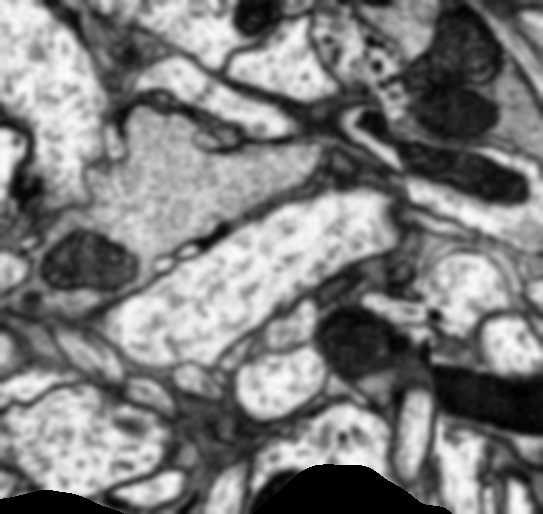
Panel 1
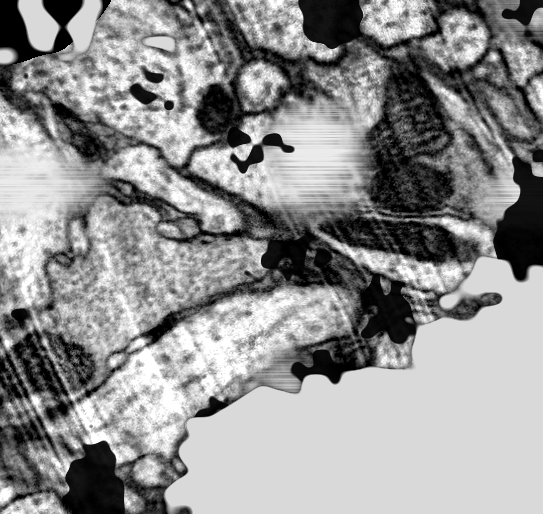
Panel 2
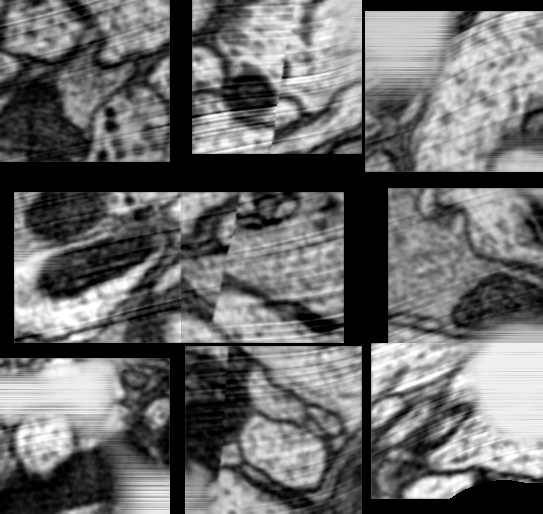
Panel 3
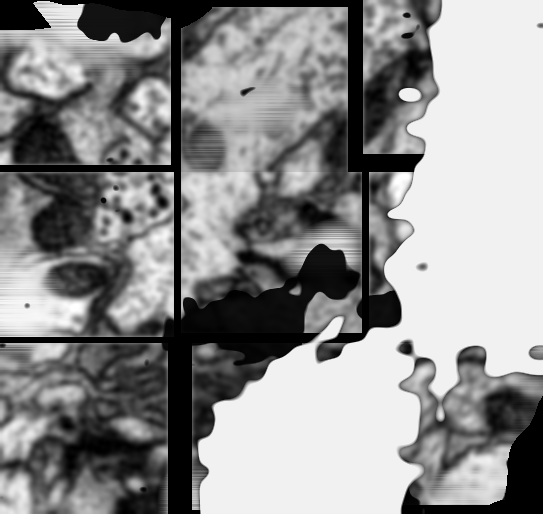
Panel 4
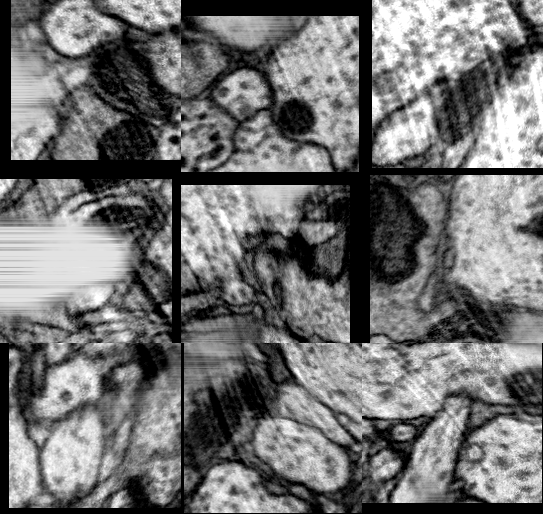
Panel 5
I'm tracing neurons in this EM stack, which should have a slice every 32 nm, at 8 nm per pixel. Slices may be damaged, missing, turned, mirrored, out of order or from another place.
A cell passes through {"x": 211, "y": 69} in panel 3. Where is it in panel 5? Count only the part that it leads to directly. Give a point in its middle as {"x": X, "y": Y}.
{"x": 243, "y": 92}

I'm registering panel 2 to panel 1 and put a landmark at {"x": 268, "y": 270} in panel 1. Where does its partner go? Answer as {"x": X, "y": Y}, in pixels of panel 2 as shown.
{"x": 219, "y": 353}

